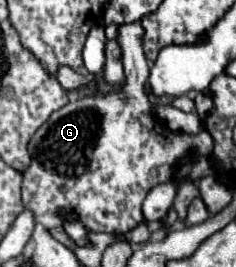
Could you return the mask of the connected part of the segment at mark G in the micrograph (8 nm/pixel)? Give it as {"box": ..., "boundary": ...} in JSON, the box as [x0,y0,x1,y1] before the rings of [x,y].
{"box":[22,23,212,233],"boundary":[[[130,23],[120,25],[118,43],[122,47],[122,63],[126,71],[124,85],[110,93],[92,93],[74,103],[68,103],[54,111],[50,119],[32,135],[30,165],[22,171],[22,203],[24,209],[34,217],[44,213],[58,215],[60,211],[80,221],[88,231],[94,233],[128,233],[144,221],[142,201],[160,183],[168,183],[176,175],[178,159],[188,155],[210,155],[212,137],[208,131],[186,135],[166,129],[164,121],[158,121],[152,111],[148,97],[150,67],[142,49],[142,25]]]}

